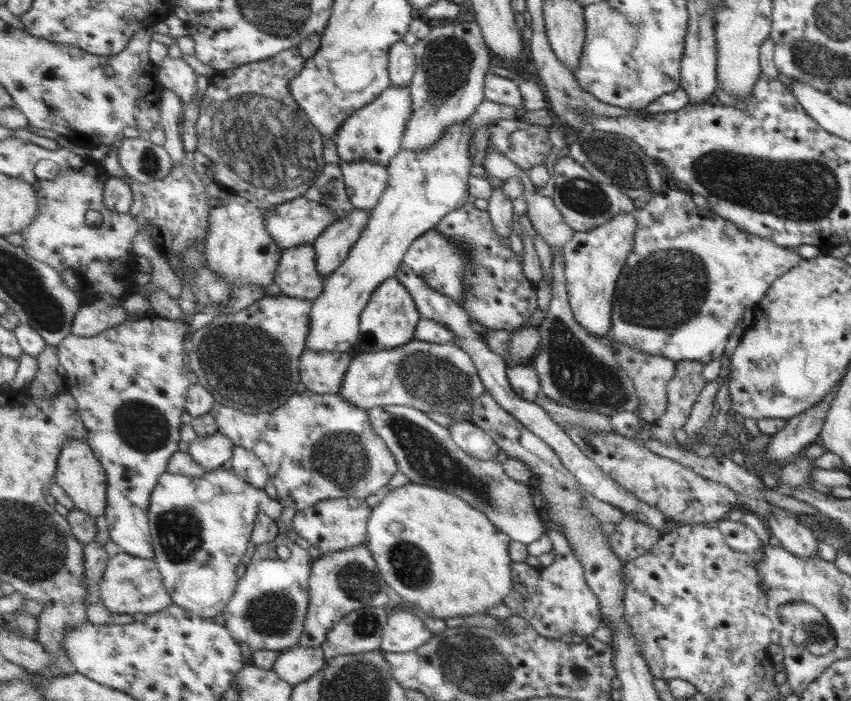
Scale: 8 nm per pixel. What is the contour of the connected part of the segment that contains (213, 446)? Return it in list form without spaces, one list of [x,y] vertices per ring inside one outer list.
[[[220,430],[211,436],[197,436],[188,446],[189,454],[209,470],[219,469],[234,455],[233,441]]]

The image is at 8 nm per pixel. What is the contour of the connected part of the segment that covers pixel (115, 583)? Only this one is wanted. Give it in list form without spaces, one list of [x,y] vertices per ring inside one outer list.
[[[119,553],[110,557],[105,574],[100,585],[100,599],[107,610],[112,614],[133,615],[143,613],[147,616],[166,610],[174,604],[168,588],[164,586],[164,575],[160,571],[157,561],[145,560],[132,554]]]

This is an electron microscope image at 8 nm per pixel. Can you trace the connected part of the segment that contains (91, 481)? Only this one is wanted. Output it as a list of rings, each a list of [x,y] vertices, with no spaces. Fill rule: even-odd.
[[[72,437],[65,445],[58,460],[55,478],[56,483],[74,500],[76,508],[84,510],[91,516],[105,518],[108,508],[108,474],[87,439],[79,440],[78,437]]]

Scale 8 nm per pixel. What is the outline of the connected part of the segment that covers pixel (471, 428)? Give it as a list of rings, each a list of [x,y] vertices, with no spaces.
[[[468,419],[461,421],[454,420],[450,426],[450,431],[453,440],[465,451],[467,454],[474,456],[480,460],[497,460],[499,454],[499,445],[495,439],[485,432],[480,426],[472,423]]]

